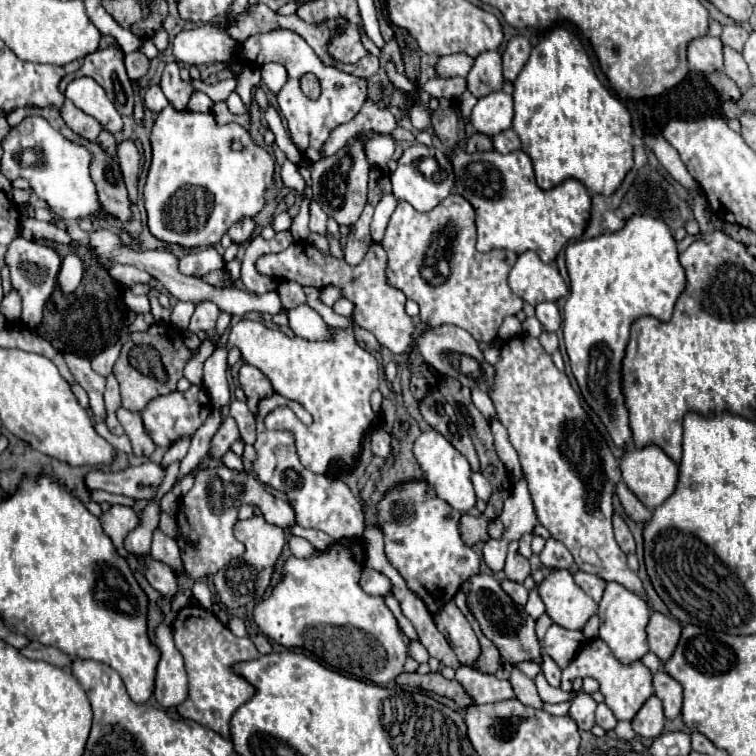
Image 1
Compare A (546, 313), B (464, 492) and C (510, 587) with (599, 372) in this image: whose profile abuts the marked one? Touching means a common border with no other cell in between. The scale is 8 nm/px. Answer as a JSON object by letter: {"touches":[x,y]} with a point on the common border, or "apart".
{"A":{"touches":[562,319]},"B":"apart","C":"apart"}

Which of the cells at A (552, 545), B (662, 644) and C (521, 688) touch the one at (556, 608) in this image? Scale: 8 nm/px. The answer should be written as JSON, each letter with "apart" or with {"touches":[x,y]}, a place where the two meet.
{"A":{"touches":[560,568]},"B":"apart","C":"apart"}

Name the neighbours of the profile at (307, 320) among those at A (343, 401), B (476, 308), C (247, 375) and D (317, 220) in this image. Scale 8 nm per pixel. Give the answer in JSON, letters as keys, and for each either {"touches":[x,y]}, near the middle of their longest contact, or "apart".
{"A":{"touches":[314,340]},"B":"apart","C":"apart","D":"apart"}

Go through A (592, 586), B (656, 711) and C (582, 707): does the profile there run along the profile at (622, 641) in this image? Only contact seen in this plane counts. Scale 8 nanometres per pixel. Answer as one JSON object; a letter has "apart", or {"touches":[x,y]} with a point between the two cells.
{"A":{"touches":[603,592]},"B":"apart","C":"apart"}

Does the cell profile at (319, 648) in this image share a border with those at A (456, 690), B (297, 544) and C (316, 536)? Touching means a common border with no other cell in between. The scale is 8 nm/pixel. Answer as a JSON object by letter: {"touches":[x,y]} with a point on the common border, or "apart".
{"A":{"touches":[397,676]},"B":{"touches":[306,558]},"C":{"touches":[329,547]}}

